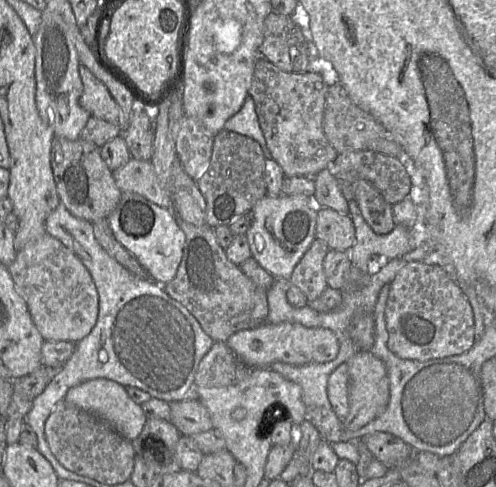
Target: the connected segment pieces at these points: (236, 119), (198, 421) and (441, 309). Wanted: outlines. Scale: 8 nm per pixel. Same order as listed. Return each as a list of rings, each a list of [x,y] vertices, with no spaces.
[[[248,95],[241,109],[225,122],[224,130],[236,132],[254,139],[259,143],[265,158],[272,158],[259,124],[255,102],[251,96]]]
[[[197,397],[170,403],[170,421],[181,435],[193,436],[213,428],[208,409]]]
[[[423,261],[406,263],[389,284],[385,307],[387,346],[401,358],[427,361],[462,354],[475,343],[474,314],[450,269]]]

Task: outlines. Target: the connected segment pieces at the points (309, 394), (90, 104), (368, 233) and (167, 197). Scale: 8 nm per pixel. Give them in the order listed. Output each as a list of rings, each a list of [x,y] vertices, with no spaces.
[[[335,359],[305,365],[274,362],[269,368],[300,387],[302,399],[307,408],[332,409],[327,396],[327,382],[330,374],[340,364],[341,361]]]
[[[82,64],[79,66],[79,74],[83,83],[80,106],[89,112],[91,117],[118,123],[120,107],[108,88]]]
[[[352,199],[348,201],[349,216],[355,228],[355,244],[349,249],[350,261],[352,266],[359,268],[364,272],[368,272],[368,263],[373,256],[382,255],[389,259],[400,258],[412,250],[412,236],[411,229],[398,224],[395,225],[393,230],[387,234],[377,234],[367,224],[363,218],[357,202]]]
[[[130,158],[124,166],[113,171],[113,176],[122,192],[133,192],[158,206],[173,209],[172,195],[160,186],[150,160]]]

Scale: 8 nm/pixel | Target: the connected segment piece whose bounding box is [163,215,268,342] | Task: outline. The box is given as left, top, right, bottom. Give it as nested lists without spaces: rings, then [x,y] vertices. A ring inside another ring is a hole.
[[[178,218],[178,225],[185,235],[183,255],[175,277],[163,285],[164,290],[177,302],[182,304],[199,322],[203,330],[214,341],[226,342],[240,330],[258,327],[267,321],[267,290],[263,289],[228,260],[225,250],[219,245],[214,230],[207,224],[196,226]]]

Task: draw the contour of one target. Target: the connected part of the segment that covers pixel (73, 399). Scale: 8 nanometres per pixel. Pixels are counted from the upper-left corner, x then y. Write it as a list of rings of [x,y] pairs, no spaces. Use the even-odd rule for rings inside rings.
[[[104,378],[85,381],[71,388],[64,401],[74,407],[91,412],[107,422],[116,432],[127,440],[133,441],[141,433],[147,417],[141,405],[135,403],[121,384]]]

